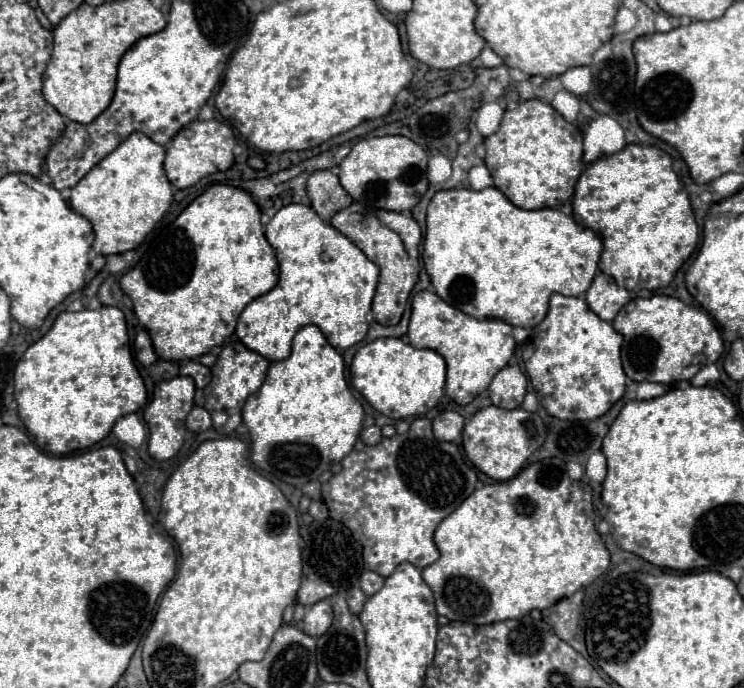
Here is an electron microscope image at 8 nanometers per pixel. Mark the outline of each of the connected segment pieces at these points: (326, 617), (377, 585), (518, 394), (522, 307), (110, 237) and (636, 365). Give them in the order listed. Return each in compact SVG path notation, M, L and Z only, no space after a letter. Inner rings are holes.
M319 601L307 609L303 619L303 631L311 637L321 637L331 627L331 621L333 621L331 605L327 601Z
M363 571L363 575L361 575L361 589L367 597L375 595L383 587L383 583L385 583L385 579L381 575L377 575L375 571Z
M517 365L503 367L489 385L489 395L495 407L517 409L527 393L527 377Z
M459 187L439 191L427 205L427 231L423 241L425 271L443 301L475 319L501 319L513 327L539 325L547 315L551 293L579 297L589 289L601 251L601 237L575 223L573 217L553 208L521 209L497 187L483 191Z
M131 133L71 189L71 207L93 225L95 253L107 257L139 247L163 219L173 203L173 187L163 171L163 159L165 147L143 133Z
M667 295L631 299L615 317L613 327L623 335L623 369L633 381L663 385L689 381L703 365L715 363L723 353L723 341L713 319L703 309L689 307Z

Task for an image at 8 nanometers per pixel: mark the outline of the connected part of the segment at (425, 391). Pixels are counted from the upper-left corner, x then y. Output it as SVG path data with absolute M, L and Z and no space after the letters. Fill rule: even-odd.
M387 337L365 343L351 363L351 385L383 415L391 419L429 413L445 389L445 359L433 349L417 349L403 339Z

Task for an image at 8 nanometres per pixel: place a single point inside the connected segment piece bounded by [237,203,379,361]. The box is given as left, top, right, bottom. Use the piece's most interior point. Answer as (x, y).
(325, 279)

